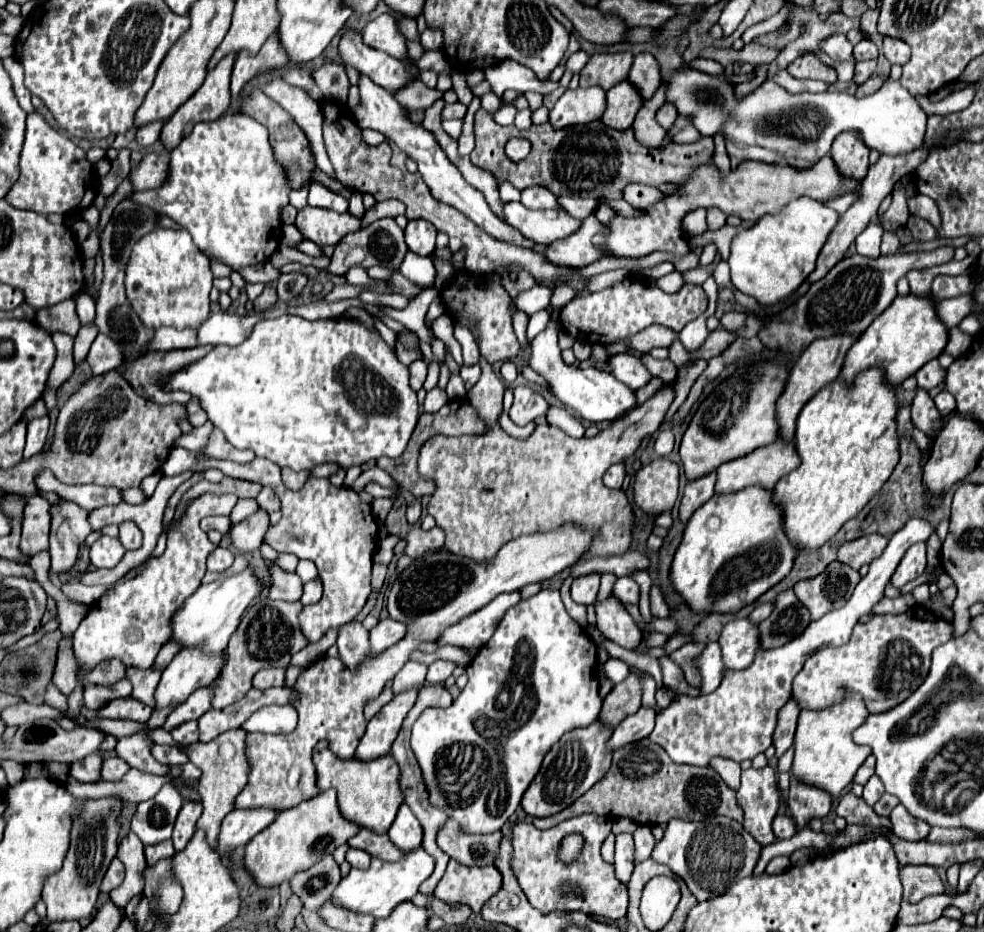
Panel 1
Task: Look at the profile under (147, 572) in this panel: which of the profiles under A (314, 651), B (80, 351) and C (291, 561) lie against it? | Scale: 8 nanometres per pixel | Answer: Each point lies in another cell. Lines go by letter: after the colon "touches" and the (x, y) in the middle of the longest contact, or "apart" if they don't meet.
A: apart
B: apart
C: apart

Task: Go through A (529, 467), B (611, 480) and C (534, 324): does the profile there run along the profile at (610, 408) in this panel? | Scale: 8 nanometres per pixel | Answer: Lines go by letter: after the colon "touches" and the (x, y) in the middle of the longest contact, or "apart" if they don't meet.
A: touches (624, 413)
B: apart
C: touches (539, 332)

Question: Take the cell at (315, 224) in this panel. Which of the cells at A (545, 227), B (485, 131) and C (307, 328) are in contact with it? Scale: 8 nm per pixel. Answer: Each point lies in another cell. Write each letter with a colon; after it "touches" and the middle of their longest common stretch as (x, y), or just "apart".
A: apart
B: apart
C: apart

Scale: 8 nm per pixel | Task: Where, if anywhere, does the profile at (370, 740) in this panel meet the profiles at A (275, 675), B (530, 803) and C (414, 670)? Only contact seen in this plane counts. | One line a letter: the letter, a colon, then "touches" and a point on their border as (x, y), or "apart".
A: apart
B: apart
C: touches (406, 689)

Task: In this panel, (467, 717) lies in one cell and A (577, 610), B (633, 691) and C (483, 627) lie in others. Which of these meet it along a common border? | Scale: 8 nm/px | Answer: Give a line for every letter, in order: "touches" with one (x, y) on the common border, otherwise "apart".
A: touches (568, 612)
B: touches (599, 709)
C: touches (499, 622)

